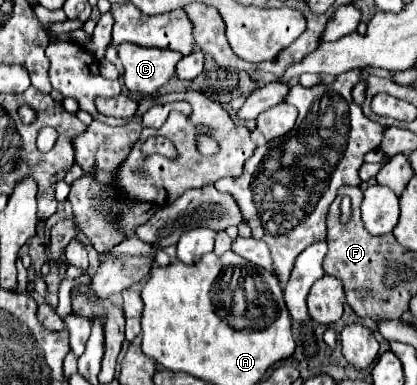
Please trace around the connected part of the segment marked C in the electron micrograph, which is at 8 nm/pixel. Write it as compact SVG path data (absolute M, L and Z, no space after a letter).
M120 44L118 56L124 64L124 84L134 94L152 96L174 74L182 56L174 50L142 48L136 44Z

